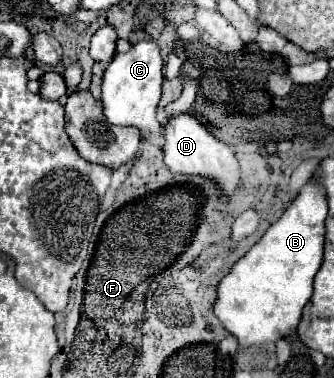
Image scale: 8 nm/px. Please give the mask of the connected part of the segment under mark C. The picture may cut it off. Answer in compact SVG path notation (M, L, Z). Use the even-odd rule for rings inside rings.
M142 40L134 44L128 52L116 54L102 76L102 110L110 124L114 126L136 126L142 132L160 134L162 126L156 120L156 106L160 100L162 76L162 56L160 48L152 40Z

